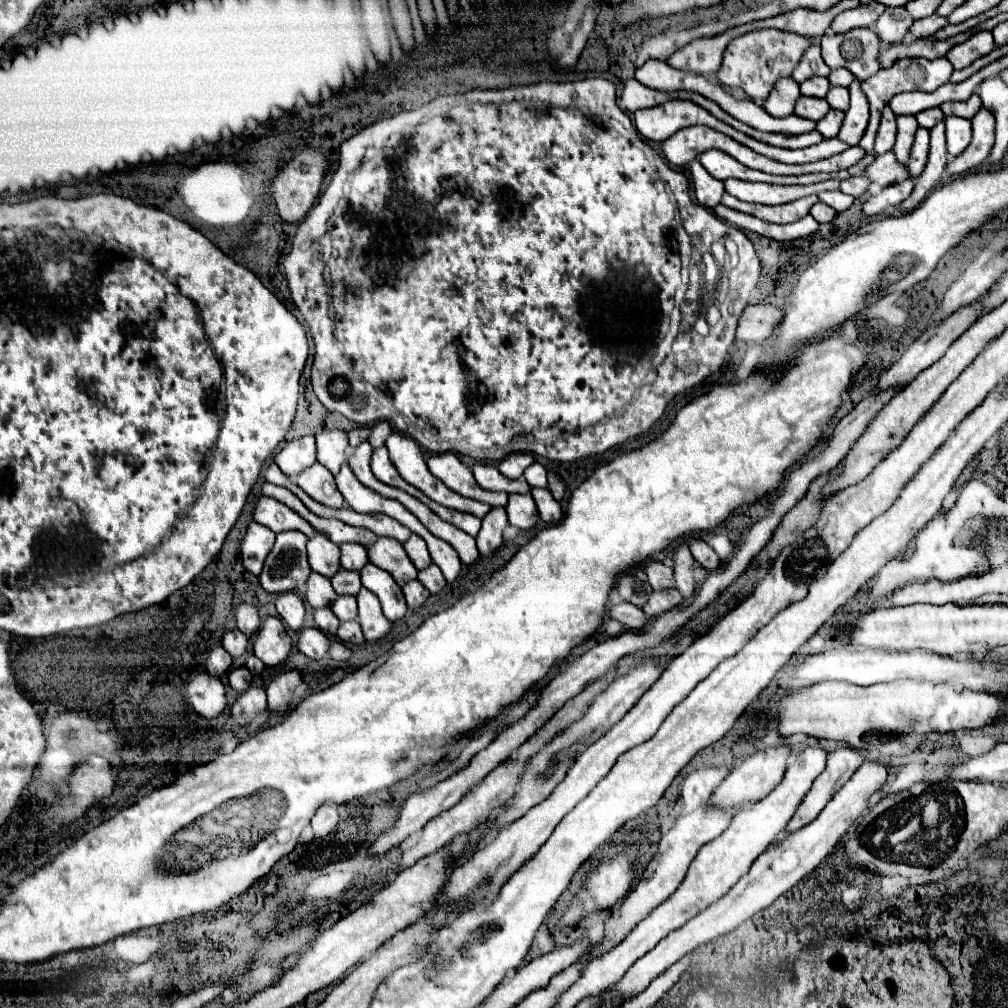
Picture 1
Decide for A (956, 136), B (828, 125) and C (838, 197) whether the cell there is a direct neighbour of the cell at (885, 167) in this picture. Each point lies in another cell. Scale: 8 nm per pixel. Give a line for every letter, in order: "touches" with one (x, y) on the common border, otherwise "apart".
A: apart
B: apart
C: apart

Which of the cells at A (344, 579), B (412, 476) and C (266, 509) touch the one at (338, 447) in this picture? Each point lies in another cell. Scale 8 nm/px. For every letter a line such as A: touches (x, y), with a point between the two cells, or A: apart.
A: apart
B: apart
C: apart

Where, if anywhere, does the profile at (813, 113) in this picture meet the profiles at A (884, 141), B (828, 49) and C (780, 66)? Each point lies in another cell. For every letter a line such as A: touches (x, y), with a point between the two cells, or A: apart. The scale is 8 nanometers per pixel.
A: apart
B: apart
C: apart

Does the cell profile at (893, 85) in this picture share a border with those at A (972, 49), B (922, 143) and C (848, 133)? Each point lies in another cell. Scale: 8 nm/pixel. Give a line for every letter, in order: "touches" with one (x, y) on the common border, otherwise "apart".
A: touches (950, 62)
B: apart
C: touches (869, 110)

